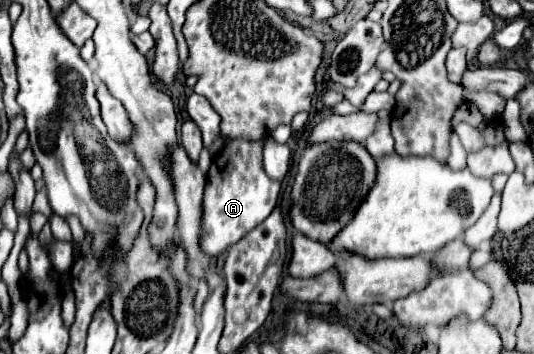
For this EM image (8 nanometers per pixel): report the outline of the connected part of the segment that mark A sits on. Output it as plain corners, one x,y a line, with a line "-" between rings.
225,139
223,151
215,155
209,173
207,173
207,183
205,183
205,193
203,193
203,237
201,237
201,251
206,254
206,258
215,257
229,249
233,243
243,239
247,231
255,229
267,215
273,211
277,197
279,197
279,181
273,181
267,177
263,169
263,143
261,141
245,141
245,139

